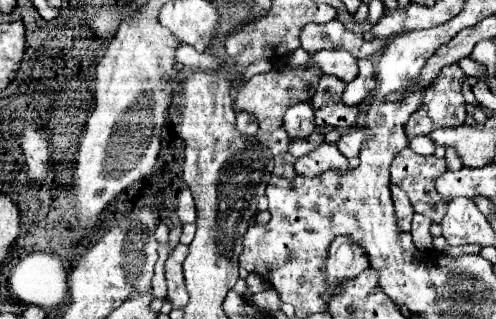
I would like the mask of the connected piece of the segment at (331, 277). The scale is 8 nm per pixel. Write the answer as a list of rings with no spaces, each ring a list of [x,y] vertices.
[[[340,236],[330,246],[330,256],[326,262],[326,292],[322,294],[326,302],[330,302],[332,292],[346,278],[354,278],[364,268],[368,268],[368,256],[364,256],[364,248],[352,244],[346,236]]]

